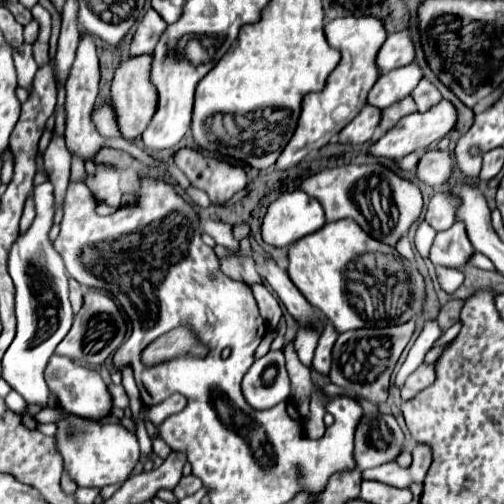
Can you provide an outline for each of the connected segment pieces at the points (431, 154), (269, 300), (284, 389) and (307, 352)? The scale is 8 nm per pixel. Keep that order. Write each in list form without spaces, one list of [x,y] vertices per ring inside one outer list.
[[[427,149],[421,153],[419,163],[415,167],[417,179],[431,185],[431,187],[441,187],[447,183],[447,179],[453,173],[451,167],[451,155],[447,151],[439,151],[439,149]]]
[[[251,285],[251,289],[253,289],[253,295],[255,295],[257,303],[259,303],[261,315],[269,321],[269,327],[275,329],[279,319],[283,317],[283,309],[281,309],[279,299],[267,287],[263,287],[263,285]]]
[[[269,351],[243,377],[243,395],[257,409],[271,409],[291,395],[283,351]]]
[[[299,327],[297,339],[295,339],[295,351],[303,365],[311,367],[311,359],[315,355],[315,343],[319,341],[319,331],[309,327]]]

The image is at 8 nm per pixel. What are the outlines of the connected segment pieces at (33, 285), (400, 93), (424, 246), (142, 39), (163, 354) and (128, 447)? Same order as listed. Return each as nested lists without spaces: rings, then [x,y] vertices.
[[[46,181],[33,188],[33,201],[37,215],[31,227],[19,235],[9,251],[9,275],[17,287],[15,311],[17,311],[17,335],[3,357],[3,379],[25,397],[31,405],[45,405],[49,399],[49,387],[43,379],[49,357],[55,347],[67,335],[73,323],[73,309],[69,301],[69,275],[63,267],[61,255],[55,251],[49,231],[53,227],[55,199],[53,185]]]
[[[415,63],[399,67],[395,71],[381,73],[375,87],[369,91],[369,105],[385,109],[397,103],[399,99],[407,97],[417,87],[421,77],[423,73]]]
[[[421,221],[419,229],[417,229],[417,235],[415,235],[415,247],[417,247],[417,251],[423,259],[429,257],[429,249],[433,245],[433,239],[435,239],[435,231],[425,221]]]
[[[147,9],[143,19],[137,23],[135,33],[133,33],[129,57],[149,53],[151,47],[155,47],[155,43],[159,41],[159,35],[163,33],[165,27],[167,27],[167,23],[163,23],[163,19],[159,19],[159,15],[153,9]]]
[[[177,327],[169,333],[165,333],[163,337],[159,337],[157,341],[153,341],[145,351],[143,351],[143,363],[147,365],[157,365],[163,361],[169,361],[177,355],[207,355],[207,347],[203,347],[193,333],[189,333],[183,327]]]
[[[69,415],[69,419],[59,421],[57,441],[59,451],[65,459],[65,469],[81,487],[105,487],[111,483],[123,483],[131,475],[135,463],[139,461],[139,443],[135,433],[127,431],[123,425],[99,423]]]

